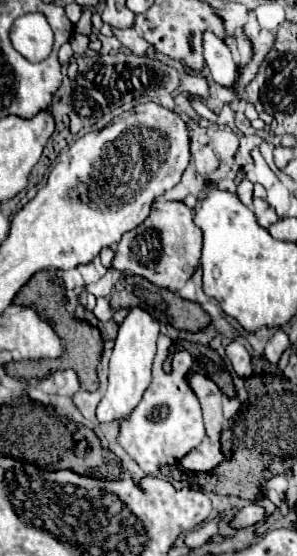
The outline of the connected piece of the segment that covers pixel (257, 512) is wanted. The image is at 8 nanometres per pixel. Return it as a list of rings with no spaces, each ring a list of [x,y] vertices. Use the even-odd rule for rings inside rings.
[[[249,505],[249,507],[243,507],[235,519],[233,519],[233,527],[249,527],[249,525],[255,525],[255,523],[261,523],[265,517],[265,509],[259,507],[259,505]]]

